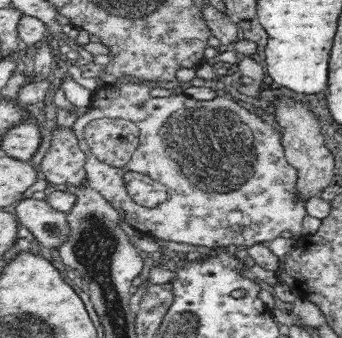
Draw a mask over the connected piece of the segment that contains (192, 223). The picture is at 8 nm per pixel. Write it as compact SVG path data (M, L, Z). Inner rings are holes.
M120 82L117 85L111 85L106 87L97 88L93 92L91 104L85 109L85 113L81 119L77 119L73 125L75 135L79 140L79 146L82 147L83 152L87 156L86 170L87 177L84 183L85 187L93 188L98 191L101 195L105 196L122 214L123 221L127 221L133 229L137 229L142 236L149 235L154 239L161 239L161 241L169 241L169 243L189 243L189 245L204 245L209 248L227 247L227 245L243 245L244 248L254 246L258 242L268 241L271 242L275 238L279 237L283 231L291 231L292 237L298 239L302 233L302 221L306 216L306 205L305 200L301 200L298 197L298 181L299 181L299 170L286 158L286 151L282 144L282 133L279 133L275 127L272 127L263 121L259 116L259 111L250 113L247 109L241 107L239 103L236 103L235 99L230 96L220 93L215 99L211 101L198 101L191 97L182 95L172 95L170 97L151 97L150 87L146 84L135 84L133 82ZM103 118L121 118L131 120L137 124L140 131L140 145L133 152L132 159L129 163L122 168L114 168L104 161L99 160L95 157L95 154L91 151L91 146L87 144L85 139L85 127L91 121ZM137 172L145 174L147 177L153 178L154 180L163 182L167 186L169 191L169 202L163 203L160 208L149 210L137 202L133 201L133 198L129 196L127 186L125 186L125 173Z

